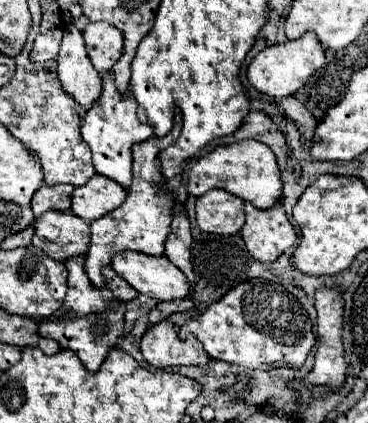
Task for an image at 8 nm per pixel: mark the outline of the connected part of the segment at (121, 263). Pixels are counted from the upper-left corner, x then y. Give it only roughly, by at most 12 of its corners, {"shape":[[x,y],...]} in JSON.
{"shape":[[135,251],[111,267],[137,293],[171,301],[187,277],[165,255]]}

